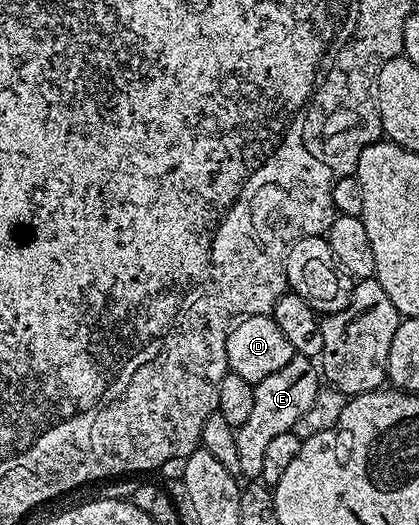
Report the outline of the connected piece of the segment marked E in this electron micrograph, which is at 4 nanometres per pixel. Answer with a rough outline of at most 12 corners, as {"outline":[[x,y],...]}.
{"outline":[[311,357],[256,384],[236,429],[239,476],[259,478],[266,446],[321,392]]}

